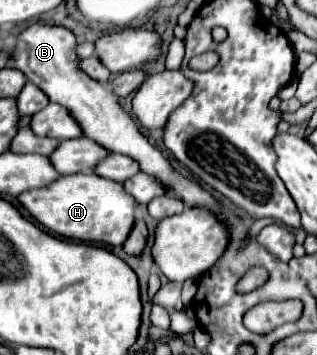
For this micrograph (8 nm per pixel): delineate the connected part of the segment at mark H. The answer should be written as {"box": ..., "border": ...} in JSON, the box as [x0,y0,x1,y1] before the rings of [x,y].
{"box":[17,174,137,246],"border":[[[97,174],[61,176],[47,188],[23,192],[21,196],[17,196],[17,200],[45,228],[73,240],[123,246],[135,224],[137,202],[133,200],[133,196],[129,196],[129,192],[121,188],[121,182],[105,180]]]}

